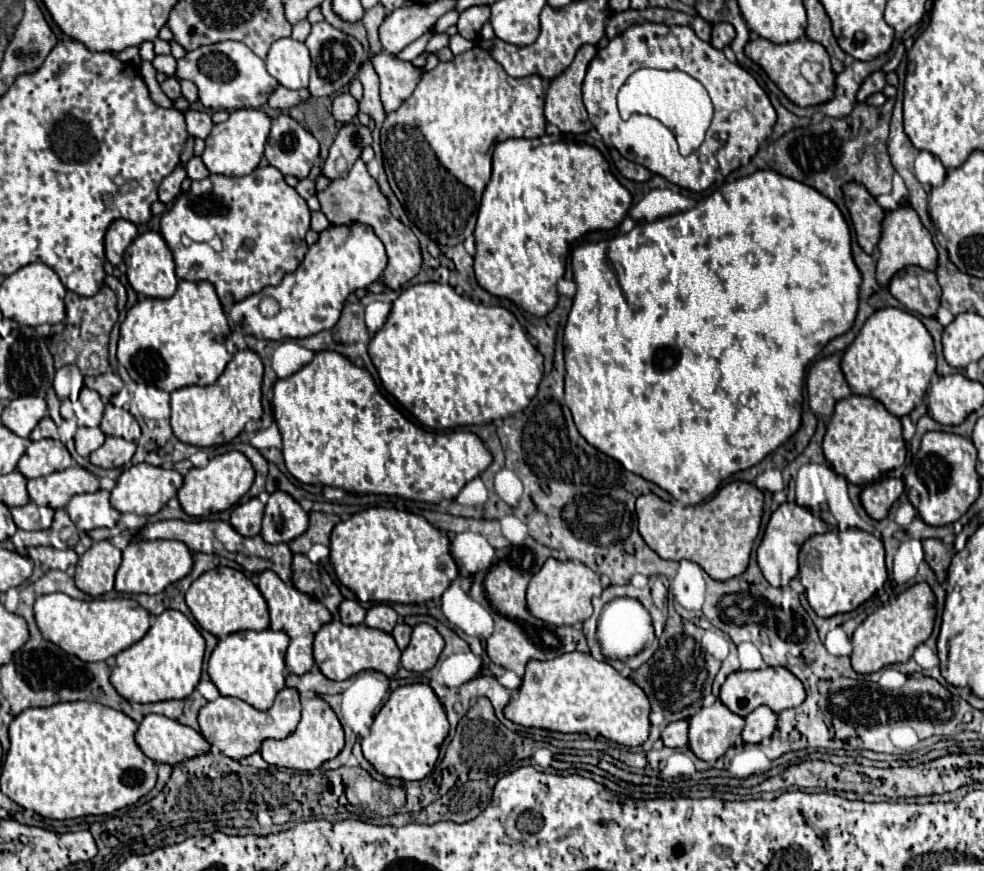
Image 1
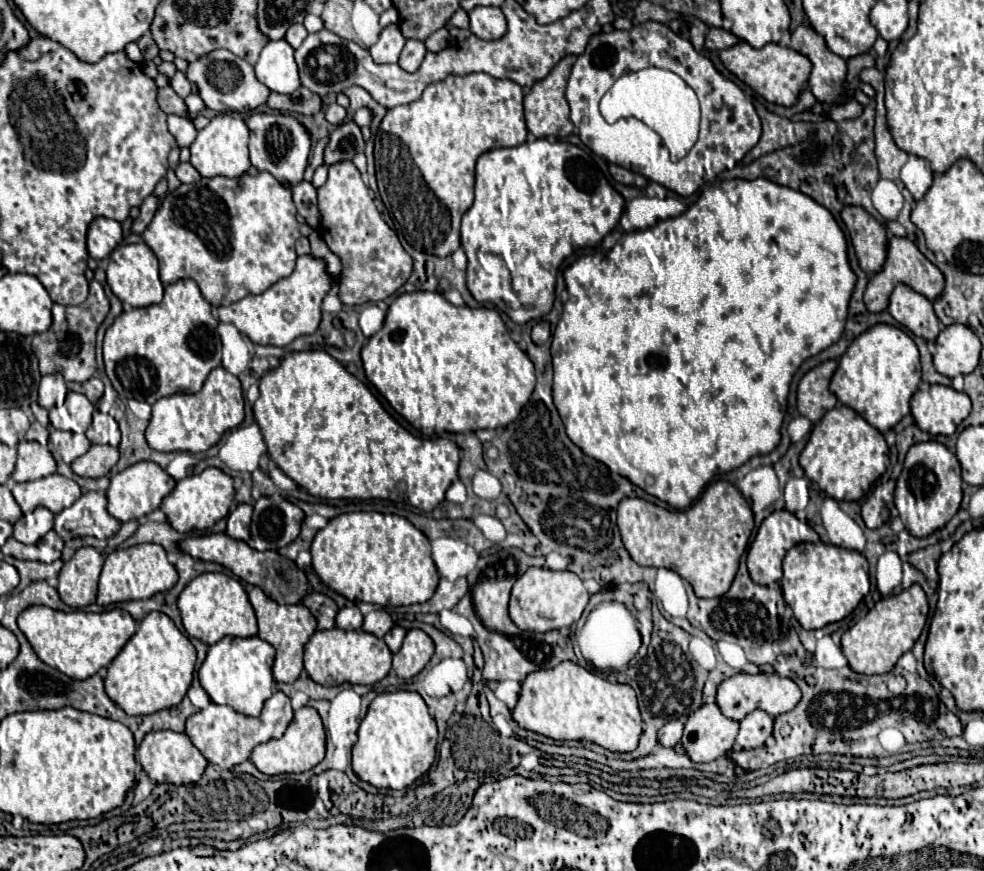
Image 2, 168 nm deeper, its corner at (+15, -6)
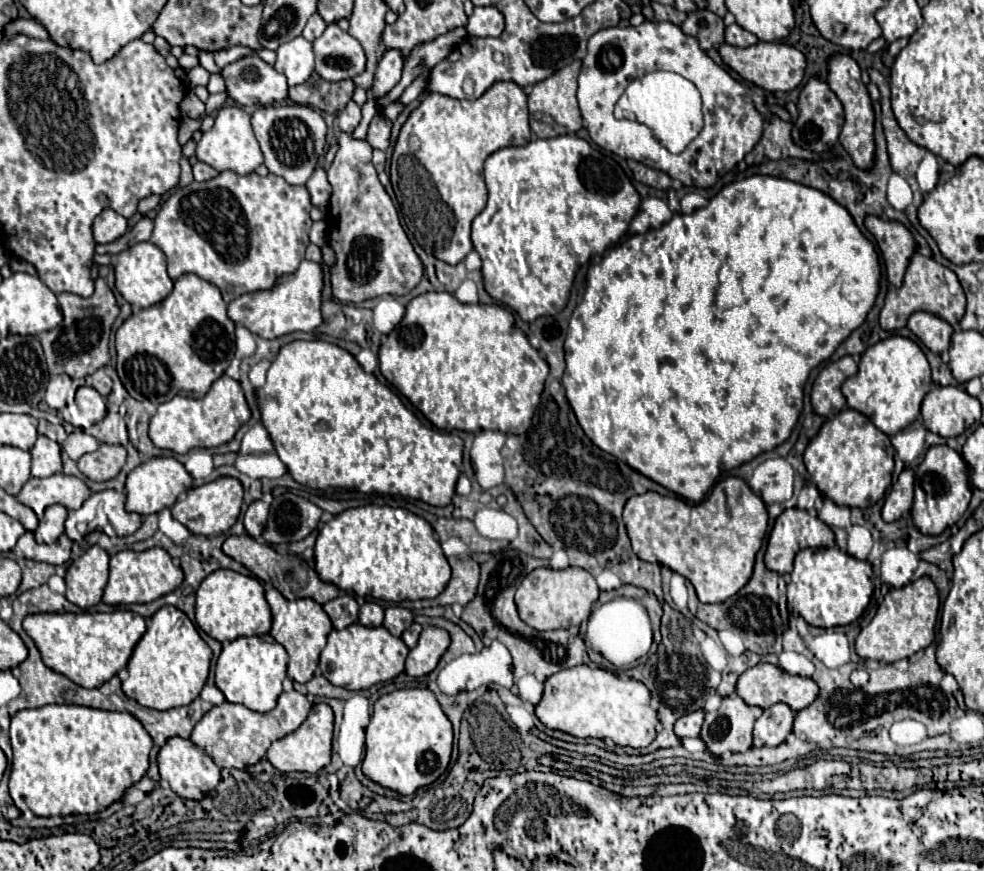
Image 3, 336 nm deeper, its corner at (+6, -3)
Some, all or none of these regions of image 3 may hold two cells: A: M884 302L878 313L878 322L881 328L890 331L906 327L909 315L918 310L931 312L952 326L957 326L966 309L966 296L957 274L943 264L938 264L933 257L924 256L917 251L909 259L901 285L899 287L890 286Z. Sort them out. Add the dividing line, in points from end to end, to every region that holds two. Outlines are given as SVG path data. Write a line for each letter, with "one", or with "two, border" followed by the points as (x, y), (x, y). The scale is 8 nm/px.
A: one

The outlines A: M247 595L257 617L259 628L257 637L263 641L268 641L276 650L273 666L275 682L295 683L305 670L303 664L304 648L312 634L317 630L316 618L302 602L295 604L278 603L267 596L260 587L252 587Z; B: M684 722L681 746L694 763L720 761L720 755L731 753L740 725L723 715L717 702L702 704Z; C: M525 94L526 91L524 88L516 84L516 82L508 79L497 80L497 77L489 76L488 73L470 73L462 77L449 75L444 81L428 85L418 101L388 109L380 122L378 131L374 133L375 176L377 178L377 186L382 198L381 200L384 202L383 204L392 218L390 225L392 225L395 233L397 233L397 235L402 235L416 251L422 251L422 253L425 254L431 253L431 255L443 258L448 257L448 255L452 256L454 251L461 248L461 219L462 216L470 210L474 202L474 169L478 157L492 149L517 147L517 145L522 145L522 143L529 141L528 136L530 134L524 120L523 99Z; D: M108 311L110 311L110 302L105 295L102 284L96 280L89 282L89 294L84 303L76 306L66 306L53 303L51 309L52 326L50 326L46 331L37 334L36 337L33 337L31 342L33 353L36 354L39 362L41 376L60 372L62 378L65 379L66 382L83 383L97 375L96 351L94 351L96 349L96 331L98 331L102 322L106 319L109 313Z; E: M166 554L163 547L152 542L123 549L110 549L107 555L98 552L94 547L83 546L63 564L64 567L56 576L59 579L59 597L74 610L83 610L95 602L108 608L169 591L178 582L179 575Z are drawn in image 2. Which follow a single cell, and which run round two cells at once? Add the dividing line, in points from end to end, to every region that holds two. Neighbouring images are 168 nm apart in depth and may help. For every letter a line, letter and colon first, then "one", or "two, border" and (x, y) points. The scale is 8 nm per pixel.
A: one
B: one
C: one
D: one
E: two, border (105, 555), (98, 578), (95, 601)

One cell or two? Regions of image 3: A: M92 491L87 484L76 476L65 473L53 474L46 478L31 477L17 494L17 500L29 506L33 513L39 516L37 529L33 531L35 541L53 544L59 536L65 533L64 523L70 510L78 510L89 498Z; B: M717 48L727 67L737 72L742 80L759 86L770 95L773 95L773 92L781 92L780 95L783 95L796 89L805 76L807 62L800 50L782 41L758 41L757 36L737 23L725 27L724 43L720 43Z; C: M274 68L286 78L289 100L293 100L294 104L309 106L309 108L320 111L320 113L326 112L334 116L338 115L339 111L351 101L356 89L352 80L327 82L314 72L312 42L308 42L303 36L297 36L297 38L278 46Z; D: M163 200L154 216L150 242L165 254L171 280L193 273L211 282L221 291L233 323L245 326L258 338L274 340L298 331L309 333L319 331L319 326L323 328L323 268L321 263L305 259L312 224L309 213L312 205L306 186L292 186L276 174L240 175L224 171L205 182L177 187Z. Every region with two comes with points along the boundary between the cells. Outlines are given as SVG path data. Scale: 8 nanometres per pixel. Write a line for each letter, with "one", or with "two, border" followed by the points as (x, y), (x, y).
A: two, border (67, 511), (60, 503), (53, 503), (40, 516)
B: two, border (757, 42), (744, 47), (724, 43)
C: two, border (313, 71), (303, 83), (288, 87)
D: two, border (304, 258), (293, 271), (282, 275), (271, 287), (243, 293), (234, 297), (227, 304)

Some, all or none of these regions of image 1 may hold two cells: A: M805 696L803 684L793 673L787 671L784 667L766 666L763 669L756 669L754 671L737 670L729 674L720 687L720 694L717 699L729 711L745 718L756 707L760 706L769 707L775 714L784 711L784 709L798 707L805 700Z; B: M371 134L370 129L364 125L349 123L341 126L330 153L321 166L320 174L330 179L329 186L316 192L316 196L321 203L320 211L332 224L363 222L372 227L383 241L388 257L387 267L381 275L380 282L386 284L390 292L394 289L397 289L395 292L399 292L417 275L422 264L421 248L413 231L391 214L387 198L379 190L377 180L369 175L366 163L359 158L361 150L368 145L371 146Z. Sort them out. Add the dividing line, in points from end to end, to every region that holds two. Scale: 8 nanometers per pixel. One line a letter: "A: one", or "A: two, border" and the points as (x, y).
A: one
B: two, border (358, 157), (345, 176), (334, 178), (330, 181)

